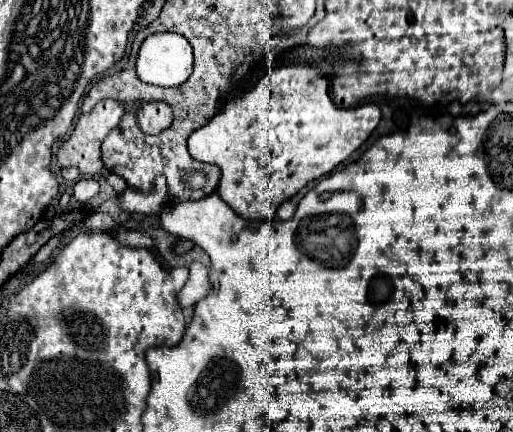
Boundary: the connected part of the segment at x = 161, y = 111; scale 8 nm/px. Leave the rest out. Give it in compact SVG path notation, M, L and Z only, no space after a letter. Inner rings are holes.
M138 102L136 120L144 134L160 134L172 124L172 108L166 102Z

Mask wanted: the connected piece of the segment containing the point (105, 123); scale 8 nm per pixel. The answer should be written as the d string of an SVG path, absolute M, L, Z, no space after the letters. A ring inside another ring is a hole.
M107 99L98 102L94 106L94 110L87 114L82 114L76 128L74 128L74 134L62 142L60 150L58 150L58 164L62 168L68 168L68 166L76 166L82 174L90 174L90 176L108 176L110 172L104 168L102 164L102 152L100 152L100 146L104 142L104 138L110 134L112 128L118 126L120 118L124 116L126 112L126 106L122 102L116 102L116 100Z

